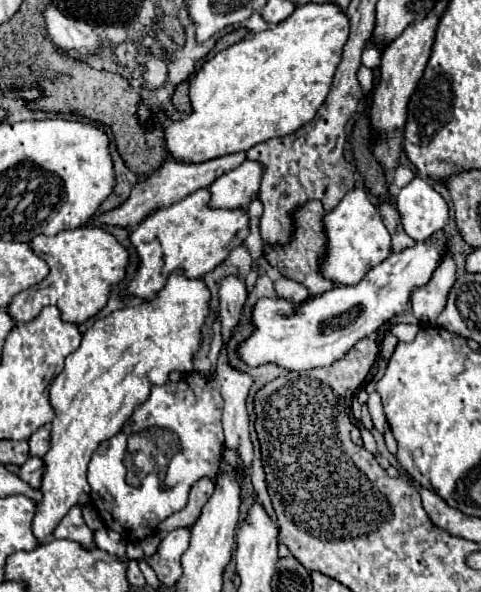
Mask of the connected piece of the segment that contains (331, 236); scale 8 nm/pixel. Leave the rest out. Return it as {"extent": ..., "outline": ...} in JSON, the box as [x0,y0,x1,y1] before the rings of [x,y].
{"extent":[318,189,392,285],"outline":[[[352,189],[344,195],[344,199],[324,215],[324,233],[326,233],[326,249],[322,253],[322,259],[318,263],[318,271],[324,279],[336,283],[336,285],[356,285],[364,279],[364,275],[382,263],[392,251],[390,251],[390,235],[378,215],[376,205],[366,199],[366,191]]]}

